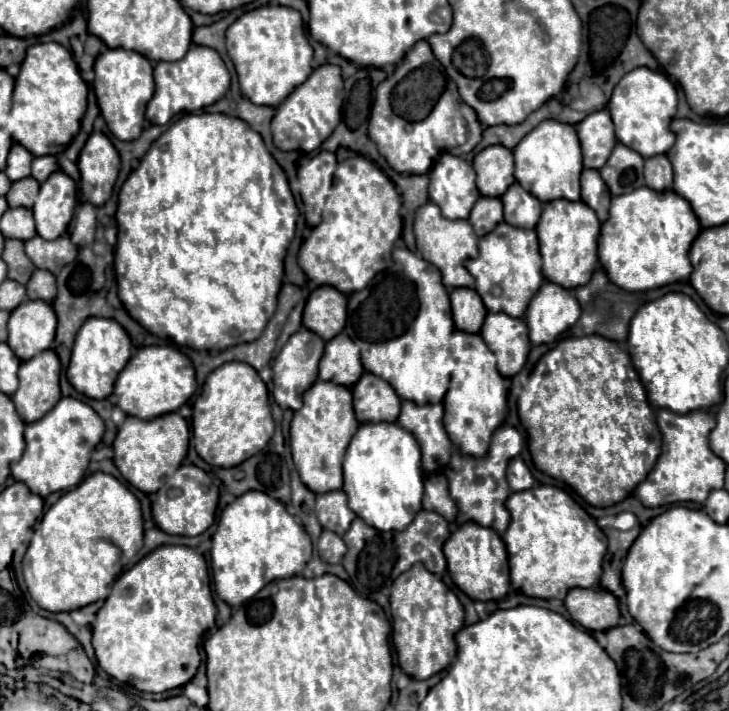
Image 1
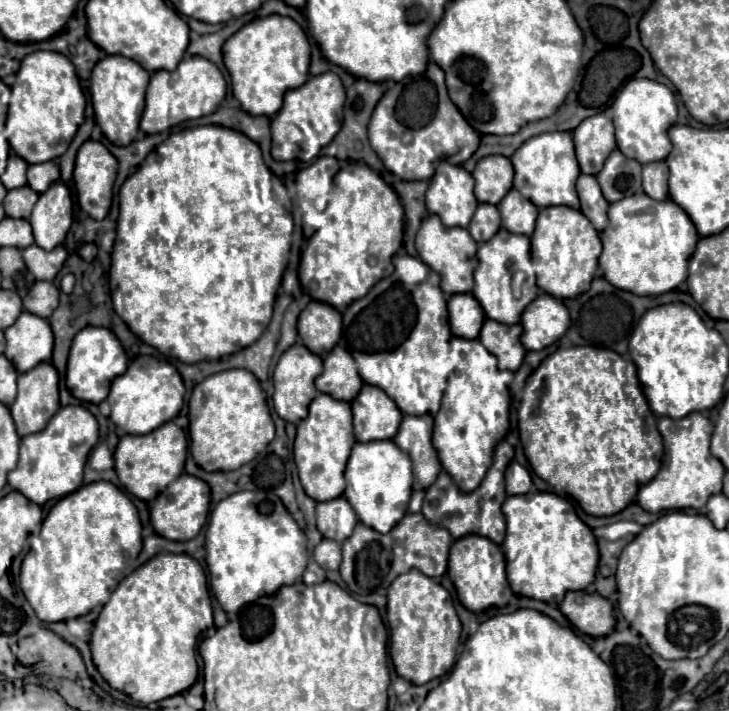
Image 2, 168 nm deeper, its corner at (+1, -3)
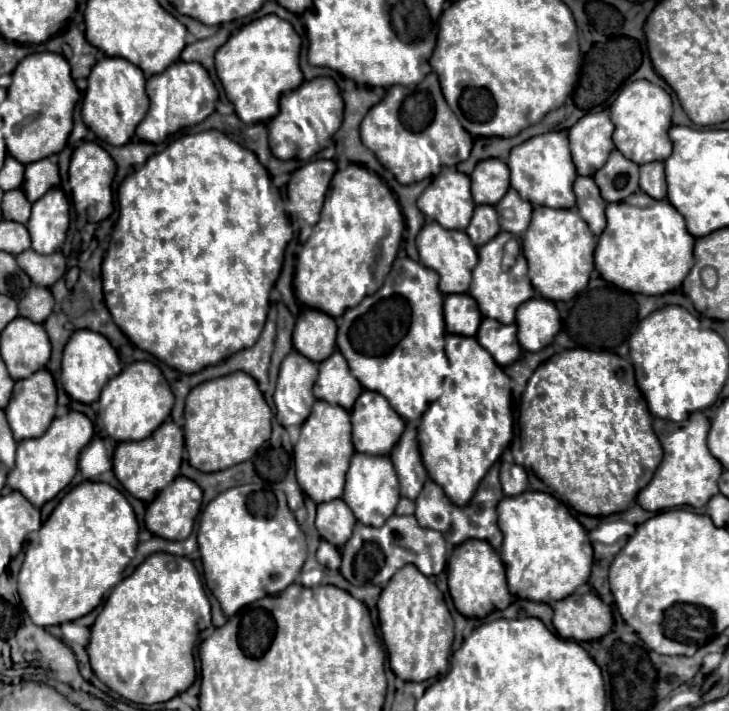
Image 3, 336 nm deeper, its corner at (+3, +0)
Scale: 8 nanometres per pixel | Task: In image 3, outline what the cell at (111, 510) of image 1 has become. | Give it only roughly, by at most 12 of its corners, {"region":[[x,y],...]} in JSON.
{"region":[[108,483],[70,489],[18,575],[36,625],[122,581],[138,521]]}

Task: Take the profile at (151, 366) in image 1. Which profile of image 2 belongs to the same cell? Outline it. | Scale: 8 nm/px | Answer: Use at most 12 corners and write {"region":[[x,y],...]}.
{"region":[[138,356],[106,400],[122,434],[178,416],[184,384],[170,362]]}

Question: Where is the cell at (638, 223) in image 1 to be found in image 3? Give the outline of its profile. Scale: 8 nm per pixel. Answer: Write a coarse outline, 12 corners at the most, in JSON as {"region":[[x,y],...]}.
{"region":[[638,191],[606,207],[594,263],[662,295],[694,265],[684,217]]}

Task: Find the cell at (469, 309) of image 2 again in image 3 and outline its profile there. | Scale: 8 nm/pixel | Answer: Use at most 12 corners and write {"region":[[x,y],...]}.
{"region":[[446,295],[448,333],[472,337],[482,315],[476,301]]}

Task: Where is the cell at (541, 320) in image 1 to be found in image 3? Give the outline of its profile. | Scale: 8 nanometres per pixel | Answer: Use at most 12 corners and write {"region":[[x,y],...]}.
{"region":[[532,297],[516,311],[518,341],[540,351],[560,331],[556,305]]}

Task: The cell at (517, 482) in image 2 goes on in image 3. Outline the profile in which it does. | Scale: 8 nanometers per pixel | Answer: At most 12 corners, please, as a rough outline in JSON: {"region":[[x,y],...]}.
{"region":[[504,463],[500,483],[504,495],[520,495],[528,489],[522,465]]}

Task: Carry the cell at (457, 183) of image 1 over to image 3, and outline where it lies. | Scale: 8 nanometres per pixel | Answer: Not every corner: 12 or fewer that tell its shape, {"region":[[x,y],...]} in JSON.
{"region":[[444,167],[418,197],[428,219],[464,231],[476,207],[468,175]]}

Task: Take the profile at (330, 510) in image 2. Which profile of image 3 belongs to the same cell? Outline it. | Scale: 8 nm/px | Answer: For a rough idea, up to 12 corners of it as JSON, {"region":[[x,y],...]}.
{"region":[[342,499],[318,505],[316,529],[342,547],[356,517]]}

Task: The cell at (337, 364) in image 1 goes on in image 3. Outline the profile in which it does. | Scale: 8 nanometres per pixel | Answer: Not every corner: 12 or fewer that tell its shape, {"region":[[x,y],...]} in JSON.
{"region":[[340,351],[320,363],[314,397],[352,409],[362,385]]}

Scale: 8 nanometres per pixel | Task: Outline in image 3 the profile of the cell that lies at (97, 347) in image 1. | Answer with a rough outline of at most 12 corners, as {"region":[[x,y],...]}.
{"region":[[72,333],[60,383],[72,399],[98,401],[104,383],[122,371],[104,335]]}

